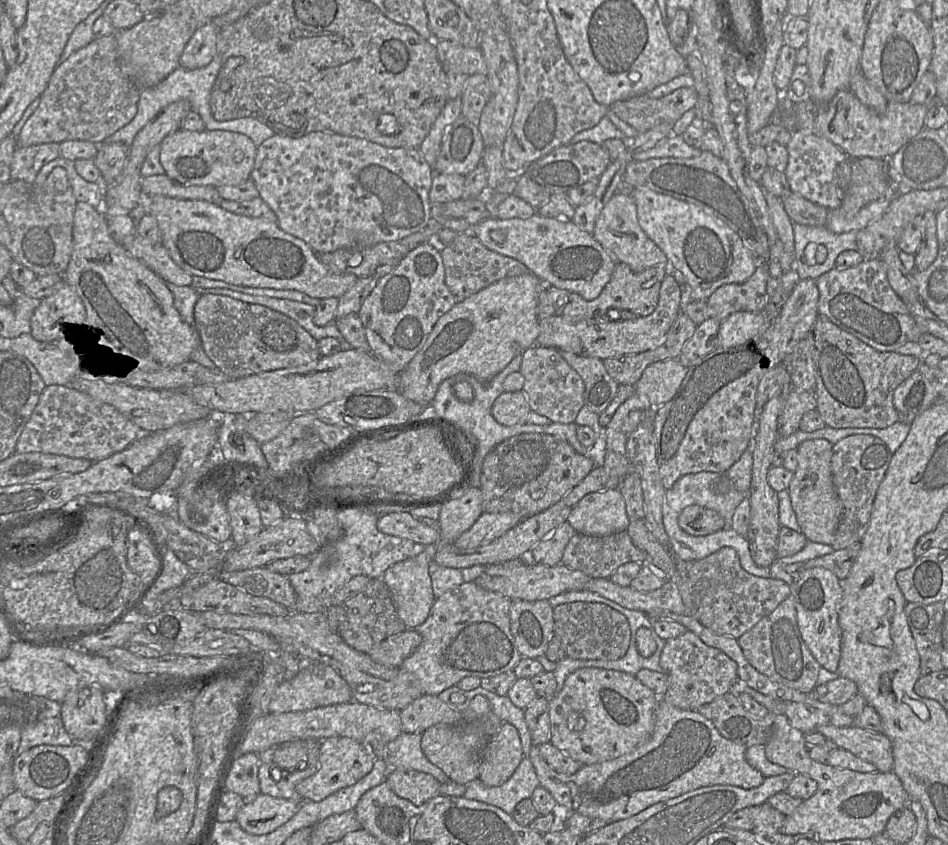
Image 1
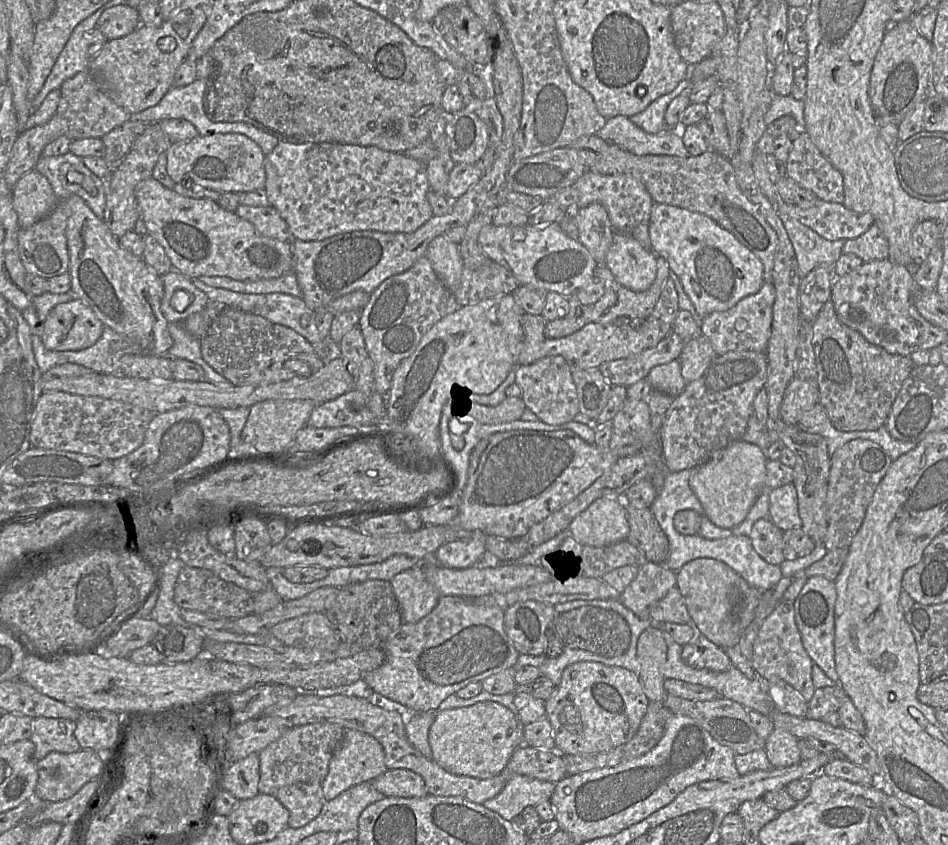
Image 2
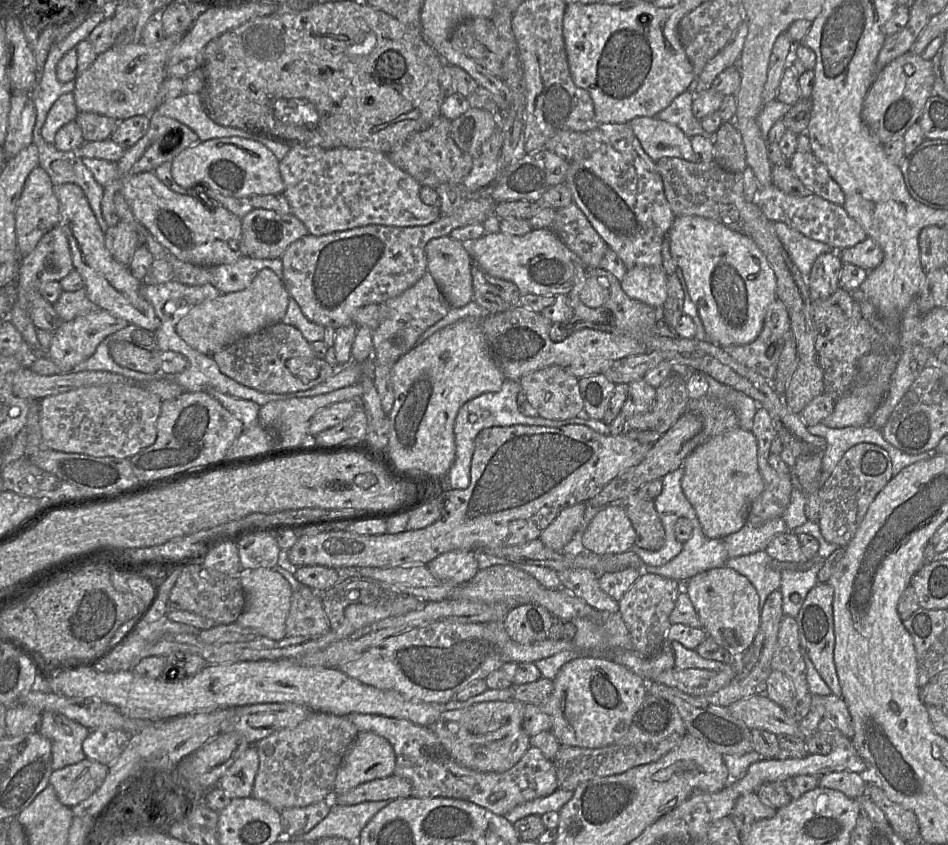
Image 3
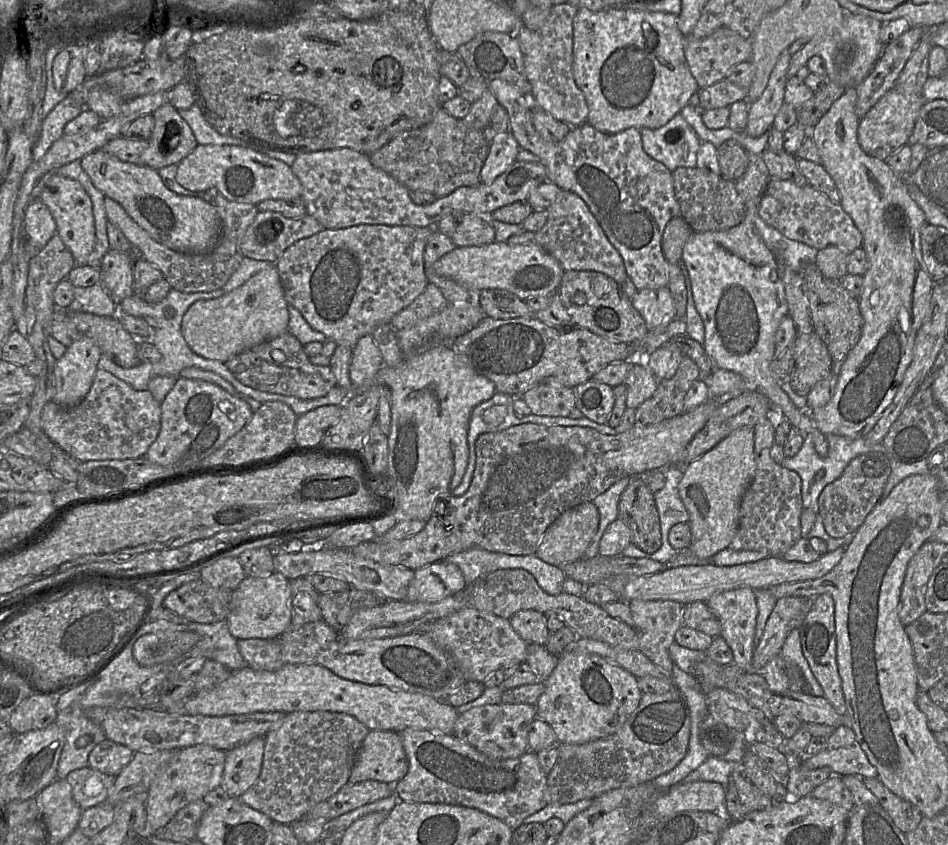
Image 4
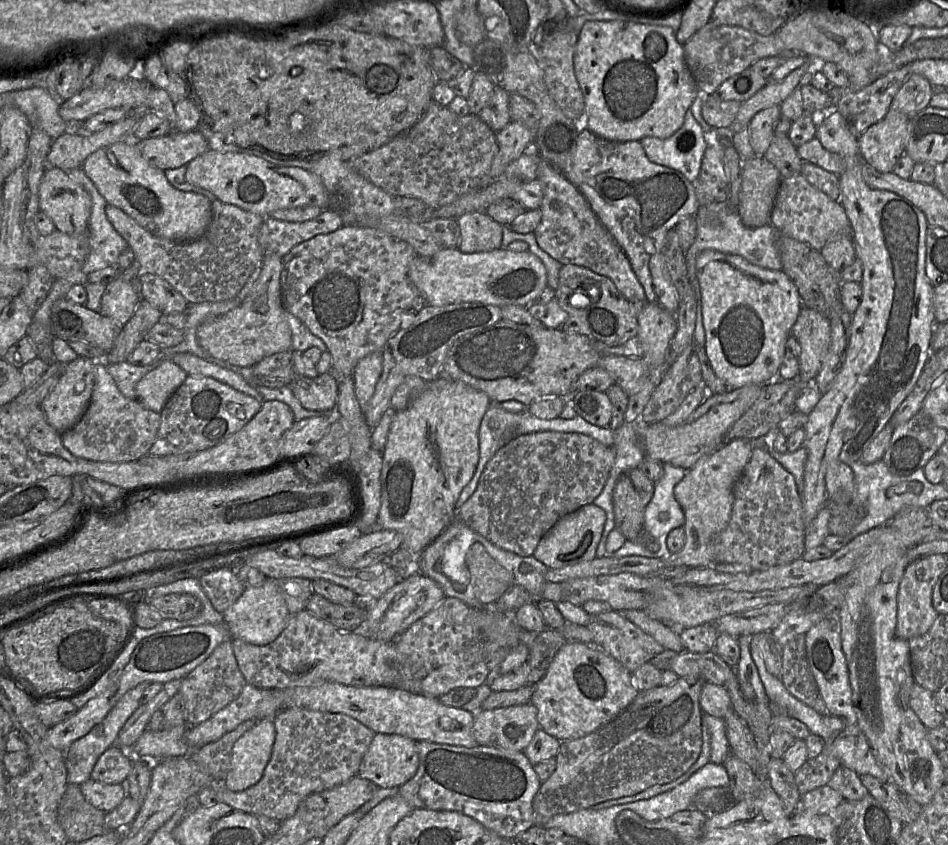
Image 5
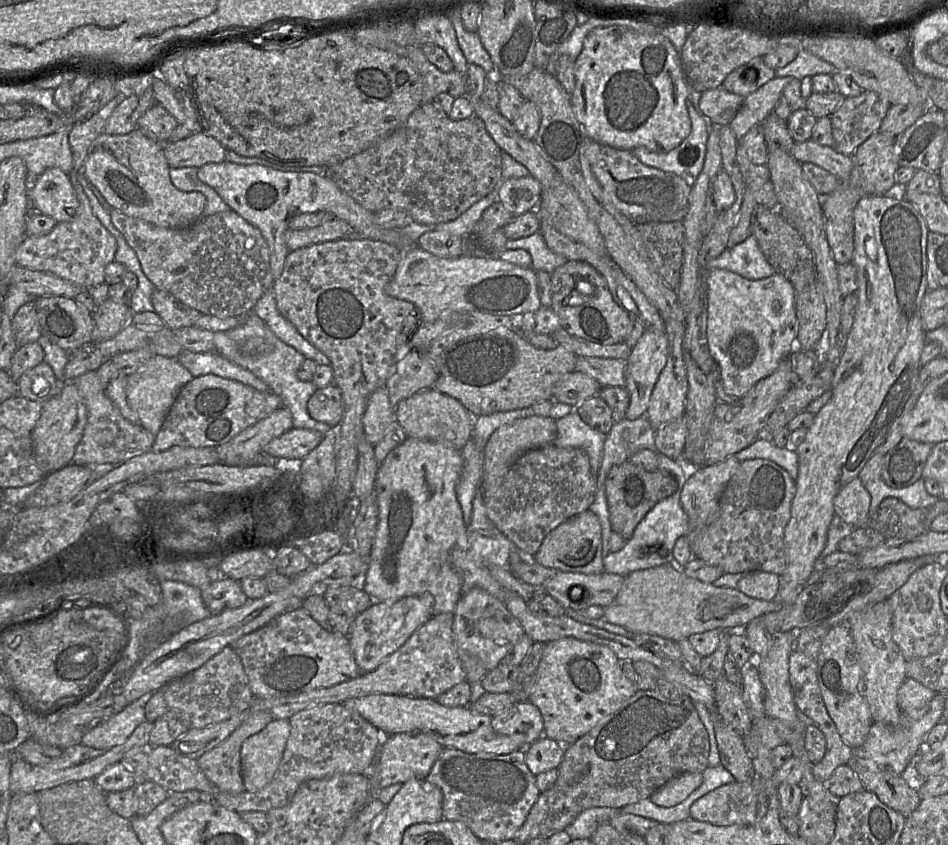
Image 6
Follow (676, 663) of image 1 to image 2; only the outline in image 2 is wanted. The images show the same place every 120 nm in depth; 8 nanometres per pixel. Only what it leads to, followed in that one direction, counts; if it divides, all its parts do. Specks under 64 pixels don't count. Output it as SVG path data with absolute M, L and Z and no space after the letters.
M697 635L682 646L681 659L684 664L696 670L724 672L732 666L725 651L703 635Z

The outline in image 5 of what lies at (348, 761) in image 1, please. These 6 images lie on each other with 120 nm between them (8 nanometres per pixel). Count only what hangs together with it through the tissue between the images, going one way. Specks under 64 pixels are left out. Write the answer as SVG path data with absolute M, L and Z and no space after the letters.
M375 733L357 775L381 788L400 787L417 772L416 742L397 734Z

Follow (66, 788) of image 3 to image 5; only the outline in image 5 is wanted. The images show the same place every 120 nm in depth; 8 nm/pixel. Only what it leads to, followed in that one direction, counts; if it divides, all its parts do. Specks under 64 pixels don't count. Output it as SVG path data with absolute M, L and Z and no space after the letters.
M90 778L79 786L87 802L105 813L115 809L127 796L126 781L104 784Z

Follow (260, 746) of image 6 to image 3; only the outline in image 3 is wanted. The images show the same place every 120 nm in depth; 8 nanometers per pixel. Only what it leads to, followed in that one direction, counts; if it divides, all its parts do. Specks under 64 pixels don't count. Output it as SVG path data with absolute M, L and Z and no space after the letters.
M251 746L221 777L218 786L222 788L231 799L251 797L258 769L258 751L256 746Z

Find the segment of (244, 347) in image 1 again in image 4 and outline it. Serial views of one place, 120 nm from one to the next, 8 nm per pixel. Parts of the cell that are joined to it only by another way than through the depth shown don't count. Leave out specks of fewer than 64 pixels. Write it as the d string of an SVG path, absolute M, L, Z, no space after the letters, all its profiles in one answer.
M286 332L235 355L225 365L236 379L255 390L309 400L325 396L337 385L329 366L314 365L309 358L298 339Z

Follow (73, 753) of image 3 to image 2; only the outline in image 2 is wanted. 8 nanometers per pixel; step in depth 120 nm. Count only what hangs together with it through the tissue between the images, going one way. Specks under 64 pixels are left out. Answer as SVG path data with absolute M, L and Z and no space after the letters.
M38 717L32 720L30 740L35 745L34 758L40 760L51 752L75 753L81 747L74 736L76 721Z

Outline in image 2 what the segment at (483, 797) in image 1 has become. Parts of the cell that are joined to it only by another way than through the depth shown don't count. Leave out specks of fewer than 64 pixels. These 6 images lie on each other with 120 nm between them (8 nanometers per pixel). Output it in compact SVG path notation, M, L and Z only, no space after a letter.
M512 775L501 792L486 800L483 805L504 819L512 821L524 808L549 801L554 787L555 784L551 782Z

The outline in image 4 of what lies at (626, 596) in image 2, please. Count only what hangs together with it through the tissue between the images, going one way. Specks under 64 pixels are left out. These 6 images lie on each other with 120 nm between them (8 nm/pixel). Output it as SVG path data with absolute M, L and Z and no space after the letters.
M631 600L627 602L631 611L633 628L639 633L639 651L654 665L670 676L673 662L669 656L669 647L674 643L677 630L683 626L683 606L671 600Z

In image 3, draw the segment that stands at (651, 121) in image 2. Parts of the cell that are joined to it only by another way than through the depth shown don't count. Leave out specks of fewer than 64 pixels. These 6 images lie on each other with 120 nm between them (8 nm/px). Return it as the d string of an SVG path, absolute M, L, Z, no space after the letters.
M688 89L678 95L668 107L659 112L655 117L677 126L690 138L701 135L713 139L715 133L706 132L701 126L701 120L693 115L693 101L694 94Z

